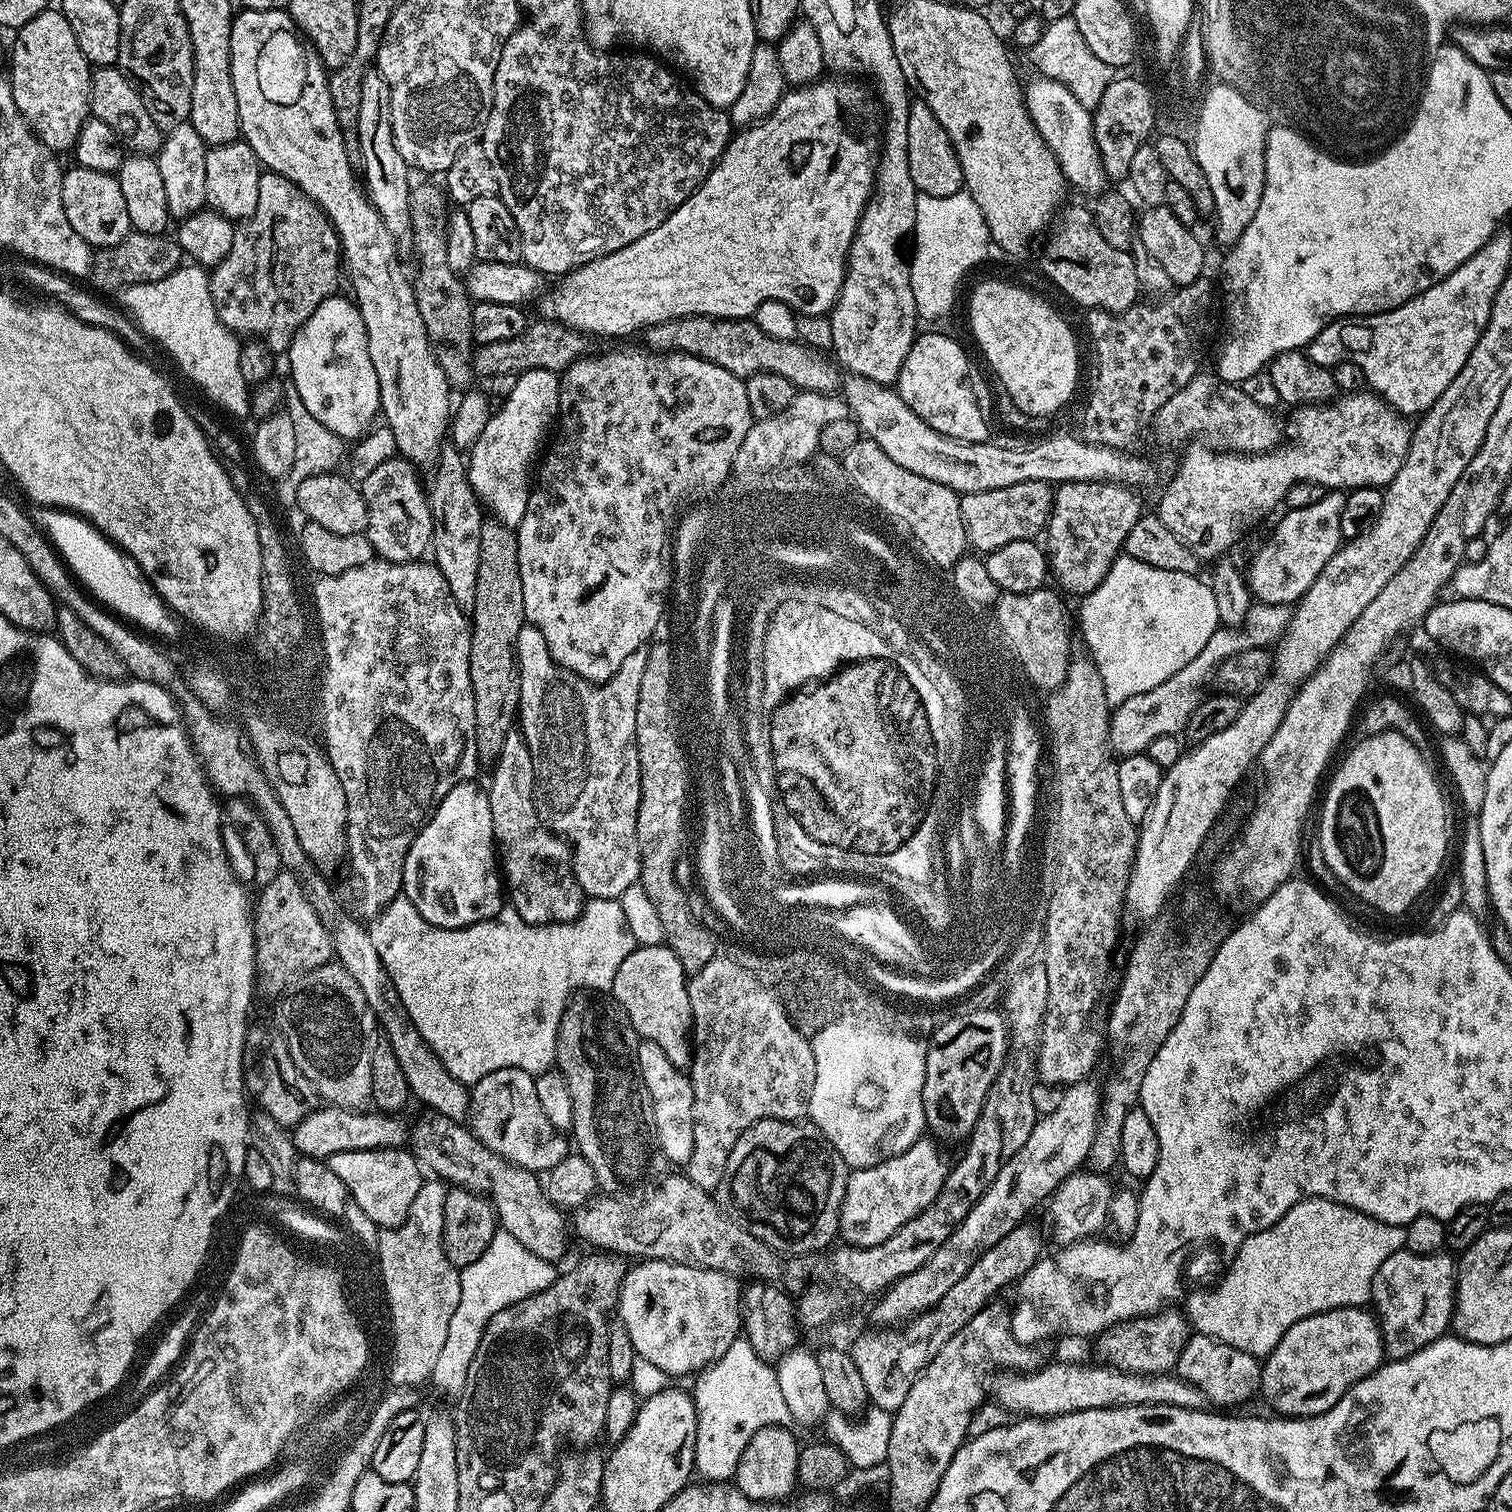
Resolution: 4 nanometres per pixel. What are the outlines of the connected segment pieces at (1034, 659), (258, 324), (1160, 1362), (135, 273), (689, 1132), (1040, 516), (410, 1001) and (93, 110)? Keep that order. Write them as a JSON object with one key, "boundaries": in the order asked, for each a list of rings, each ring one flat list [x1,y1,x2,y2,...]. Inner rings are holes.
{"boundaries":[[[1045,586,1033,592,1005,592,996,601,994,615,1002,626,1003,633,1009,639,1017,652,1019,661,1025,667,1025,674,1033,689,1048,688,1055,690,1064,685,1064,679,1068,673,1068,666,1074,659,1072,653,1072,632,1074,636,1074,620,1068,617,1068,608,1064,605,1065,597,1059,591,1051,592,1051,587]],[[264,170,261,171,260,181,258,182,258,207,254,209,254,214,250,219,235,225,230,252,226,258,222,259,219,265,211,269,209,290,212,291,217,316,229,331,235,333,240,338,250,337,263,340,273,354,284,354,287,353,288,348,292,345,294,334,304,324,306,318,310,318,310,314,314,314,314,310,322,301,329,300,331,296,337,295,339,288,336,287,340,284,340,276,342,280,342,249,340,247,340,238,336,235,336,227,328,219,328,215,324,213,324,209,315,200,311,200,298,185,290,182,290,178,284,178,282,174,278,174,277,172]],[[1157,1310,1151,1314,1141,1314,1133,1320,1123,1320,1120,1324,1113,1325,1100,1333,1095,1341,1096,1352,1101,1356,1105,1365,1121,1368,1124,1372,1135,1374,1168,1374,1173,1371,1186,1346,1190,1335,1190,1320,1183,1311,1168,1312,1169,1310]],[[129,232,122,242,113,244,111,248,93,251,92,264,88,267,87,282,93,284,95,291,116,292,130,287,132,284,156,283,175,271,182,264,182,251,176,238,168,234,142,234]],[[640,1041,638,1066,642,1078,646,1082,646,1090,650,1090,654,1122,656,1123,654,1136,658,1141,658,1148,664,1151,665,1158,672,1163,672,1166,686,1166,690,1162,690,1156,694,1154,692,1081,681,1069,672,1065,670,1058,662,1050,662,1046,658,1046,658,1042]],[[1047,480,1015,484,1009,488,966,492,960,496,960,513,971,547,982,554,1008,542,1037,539,1045,531,1052,515,1054,488]],[[403,894,394,897,389,904,383,905,379,912,380,917,373,924,367,925,370,942,374,942,374,950,378,950,378,958,382,958,382,966,386,966,386,970,394,982,394,990,398,990,398,998,402,998,402,1006,406,1010,406,1014,410,1014,414,1026,418,1026,418,1034,422,1034,422,1038,432,1047,434,1054,438,1054,438,1058,444,1063,446,1070,450,1070,450,1074,454,1078,458,1078,469,1086,486,1078,486,1074,494,1074,494,1070,503,1068,521,1068,533,1074,549,1071,556,1058,556,1035,564,1007,568,1005,574,993,580,989,595,990,600,994,607,993,614,982,614,974,618,974,618,966,622,966,626,954,630,954,638,946,634,934,630,934,630,926,626,926,626,914,622,914,619,899,589,899,585,903,584,909,580,911,578,919,570,921,569,924,528,924,517,914,515,908,505,906,492,919,471,924,468,928,439,928,426,922,426,918,422,918,422,914,418,914,414,902,410,902]],[[100,66,93,71,90,116,98,122,106,122,106,126,118,134,129,153,155,157,164,145,165,129,150,118,150,110,146,110,146,102,142,102,140,91,115,66]]]}

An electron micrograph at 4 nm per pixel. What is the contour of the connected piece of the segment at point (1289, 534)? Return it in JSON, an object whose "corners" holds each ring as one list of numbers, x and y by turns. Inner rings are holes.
{"corners":[[1330,490,1311,506,1292,508,1283,513,1285,516,1272,532,1272,541,1254,553,1246,567,1248,588,1259,603,1292,606,1310,590,1314,578,1322,574,1326,562,1330,562,1340,549,1340,518,1345,498,1343,491]]}

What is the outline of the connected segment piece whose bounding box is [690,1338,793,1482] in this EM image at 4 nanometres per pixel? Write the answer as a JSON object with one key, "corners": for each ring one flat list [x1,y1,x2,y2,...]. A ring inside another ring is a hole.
{"corners":[[737,1338,721,1360,695,1377,696,1389,690,1395,696,1407,695,1471,705,1481,728,1482,738,1470,738,1458,746,1450,746,1442,766,1426,793,1423,786,1398,778,1386,777,1369,761,1358,746,1338]]}

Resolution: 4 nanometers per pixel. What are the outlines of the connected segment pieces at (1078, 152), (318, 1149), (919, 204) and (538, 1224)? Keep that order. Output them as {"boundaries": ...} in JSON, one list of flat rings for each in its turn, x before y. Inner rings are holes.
{"boundaries":[[[1037,79,1032,85,1027,85,1024,101,1028,103,1028,113,1038,134,1042,134,1046,146,1050,146,1058,158,1064,179,1071,187,1073,184,1084,192,1099,193,1105,187,1106,177,1093,140,1092,112,1084,108,1078,98,1058,81]],[[318,1106,291,1129,290,1135,300,1156,327,1161,328,1157,334,1154,350,1150,399,1148,406,1140,406,1124,404,1128,400,1118,392,1114,381,1114,376,1110,360,1111,335,1106]],[[966,190,955,192,954,194,946,194,945,196,925,196,923,194,917,195,916,198,916,227,914,229,914,241,916,245,913,246,912,252,910,248,910,286,914,290,914,302,916,303,916,314,921,321,936,320,939,316,944,316,956,304,956,287,964,280,964,275,971,270,975,264,980,264,984,260,984,255,990,249,990,237,988,234,988,227,982,218,982,210,978,210,978,202,974,202,974,198]],[[431,1110,425,1111,423,1114,425,1116,413,1128,412,1125,410,1128,410,1144,412,1140,410,1151,421,1165,427,1171,429,1168,432,1171,429,1173,435,1174,441,1181,447,1182,449,1185,465,1188,467,1192,476,1192,479,1196,487,1197,492,1209,496,1212,499,1227,503,1231,514,1234,514,1238,518,1238,518,1242,522,1242,522,1246,526,1246,526,1250,530,1250,530,1254,538,1254,538,1258,549,1262,560,1262,564,1251,568,1248,570,1224,565,1213,549,1200,541,1177,535,1172,518,1166,513,1160,507,1160,491,1152,474,1135,471,1127,465,1126,461,1121,452,1120,449,1116,443,1116]]]}

